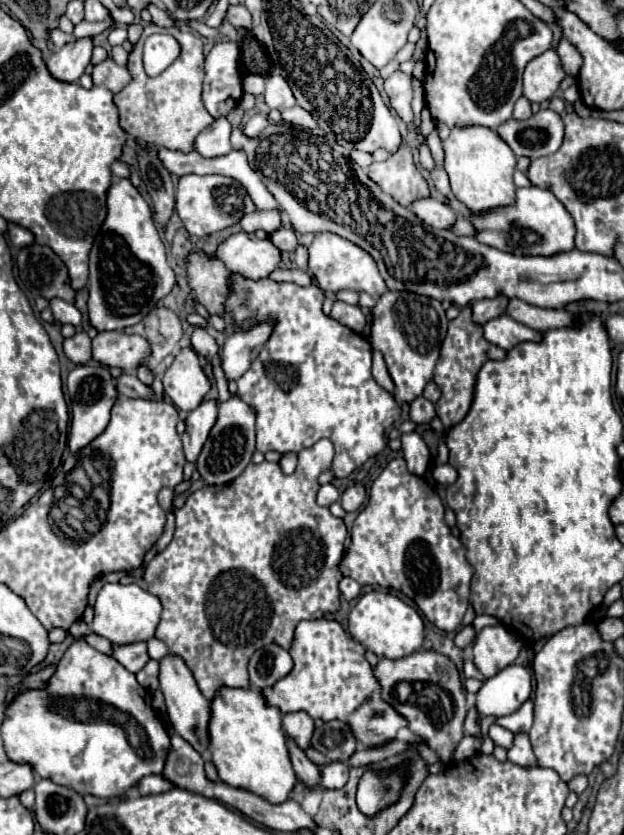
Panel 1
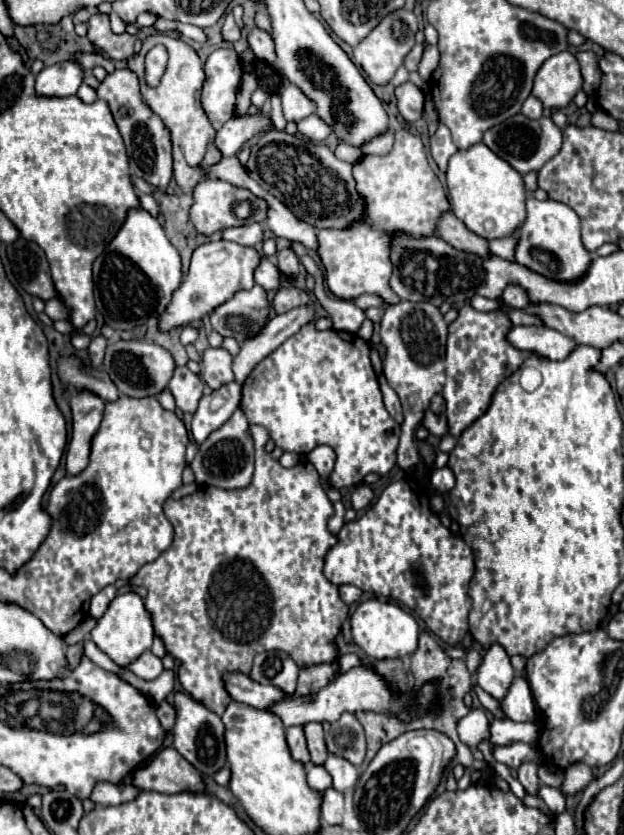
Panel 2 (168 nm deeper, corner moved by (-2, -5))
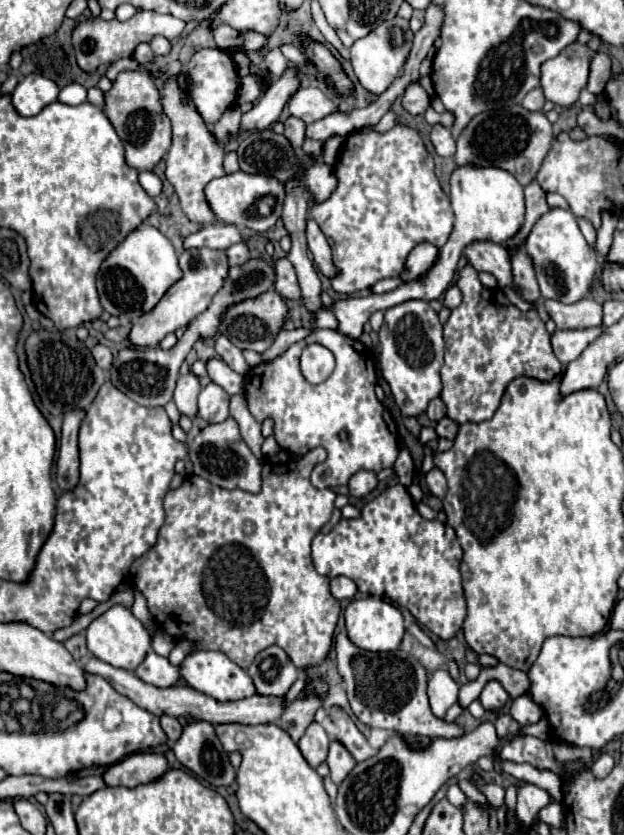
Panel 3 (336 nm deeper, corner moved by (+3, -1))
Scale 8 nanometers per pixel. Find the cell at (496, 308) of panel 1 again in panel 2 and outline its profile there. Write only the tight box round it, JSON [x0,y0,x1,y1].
[501,285,529,313]

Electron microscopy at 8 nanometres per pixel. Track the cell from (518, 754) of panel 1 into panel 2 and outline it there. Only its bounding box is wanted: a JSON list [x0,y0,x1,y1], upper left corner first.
[517,761,539,795]

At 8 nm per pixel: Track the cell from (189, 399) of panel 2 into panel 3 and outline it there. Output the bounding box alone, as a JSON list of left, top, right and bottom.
[174,373,200,419]

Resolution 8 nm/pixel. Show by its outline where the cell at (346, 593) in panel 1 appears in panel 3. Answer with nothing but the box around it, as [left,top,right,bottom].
[330,577,356,601]

